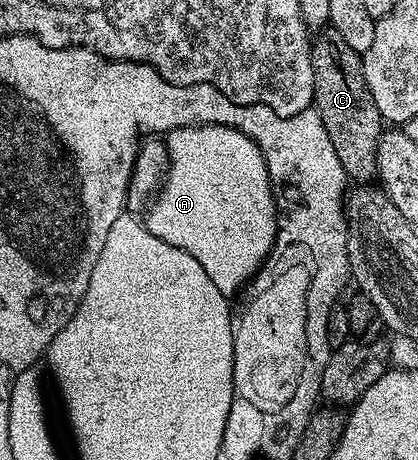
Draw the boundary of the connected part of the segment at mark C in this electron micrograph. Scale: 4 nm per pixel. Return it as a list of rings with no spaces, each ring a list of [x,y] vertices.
[[[328,28],[317,33],[310,42],[314,68],[314,108],[326,124],[326,133],[345,175],[353,183],[368,184],[378,174],[378,144],[386,129],[385,115],[378,108],[364,75],[362,55],[354,51],[342,36]]]

